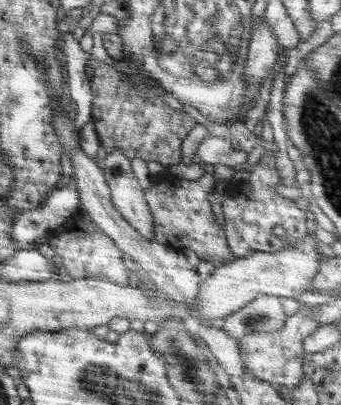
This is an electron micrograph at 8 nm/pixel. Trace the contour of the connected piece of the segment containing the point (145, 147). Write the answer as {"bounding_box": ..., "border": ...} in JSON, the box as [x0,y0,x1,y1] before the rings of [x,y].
{"bounding_box":[89,63,196,167],"border":[[[106,63],[97,66],[89,85],[93,95],[93,126],[107,153],[121,149],[130,160],[142,158],[147,163],[153,161],[167,167],[181,161],[181,143],[196,125],[193,117],[173,110],[147,85],[135,89],[135,83],[131,83],[125,73]]]}

